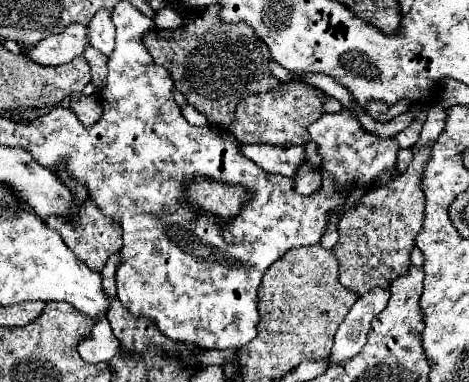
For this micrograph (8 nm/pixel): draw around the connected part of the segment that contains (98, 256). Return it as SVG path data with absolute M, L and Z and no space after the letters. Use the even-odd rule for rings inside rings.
M87 200L83 206L81 206L81 214L73 220L65 220L65 218L47 218L45 220L47 226L51 230L57 230L63 238L63 242L69 246L69 250L73 250L73 254L85 262L91 270L99 272L107 258L113 254L113 252L119 252L121 250L121 226L113 220L109 220L93 200Z

